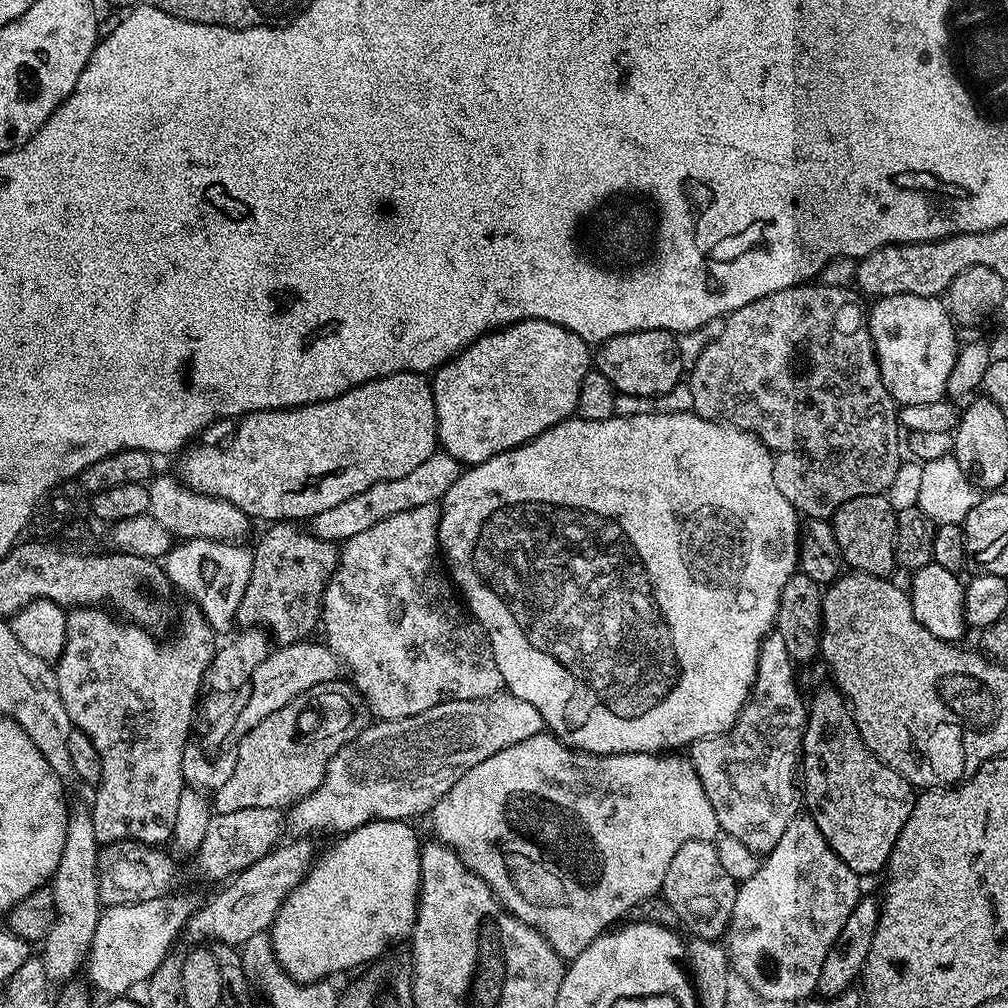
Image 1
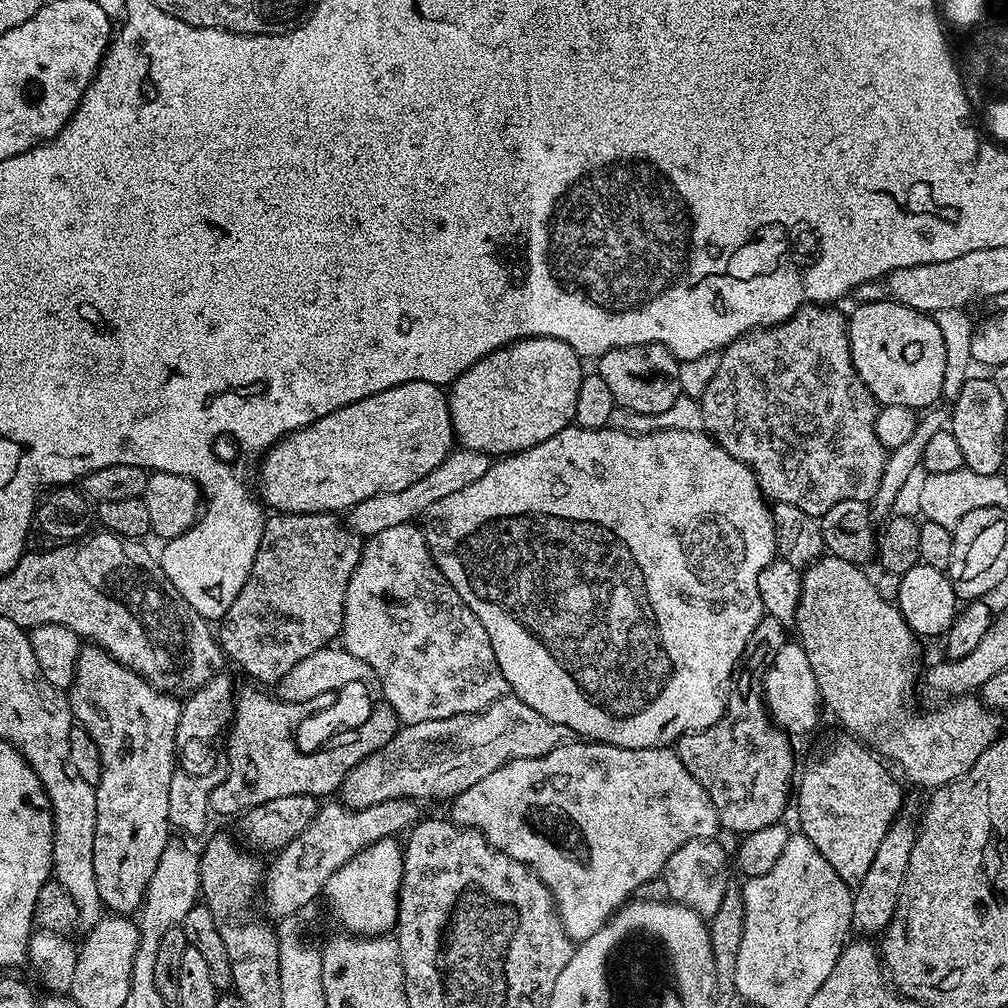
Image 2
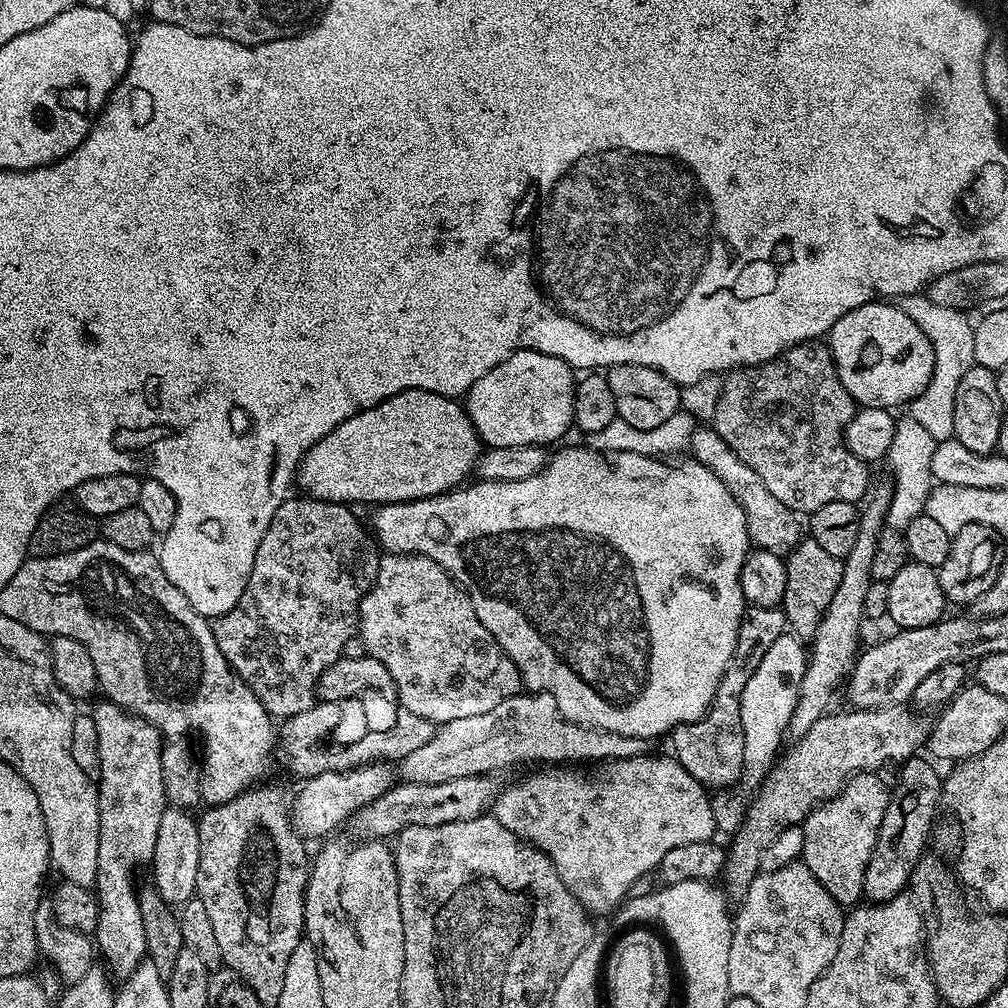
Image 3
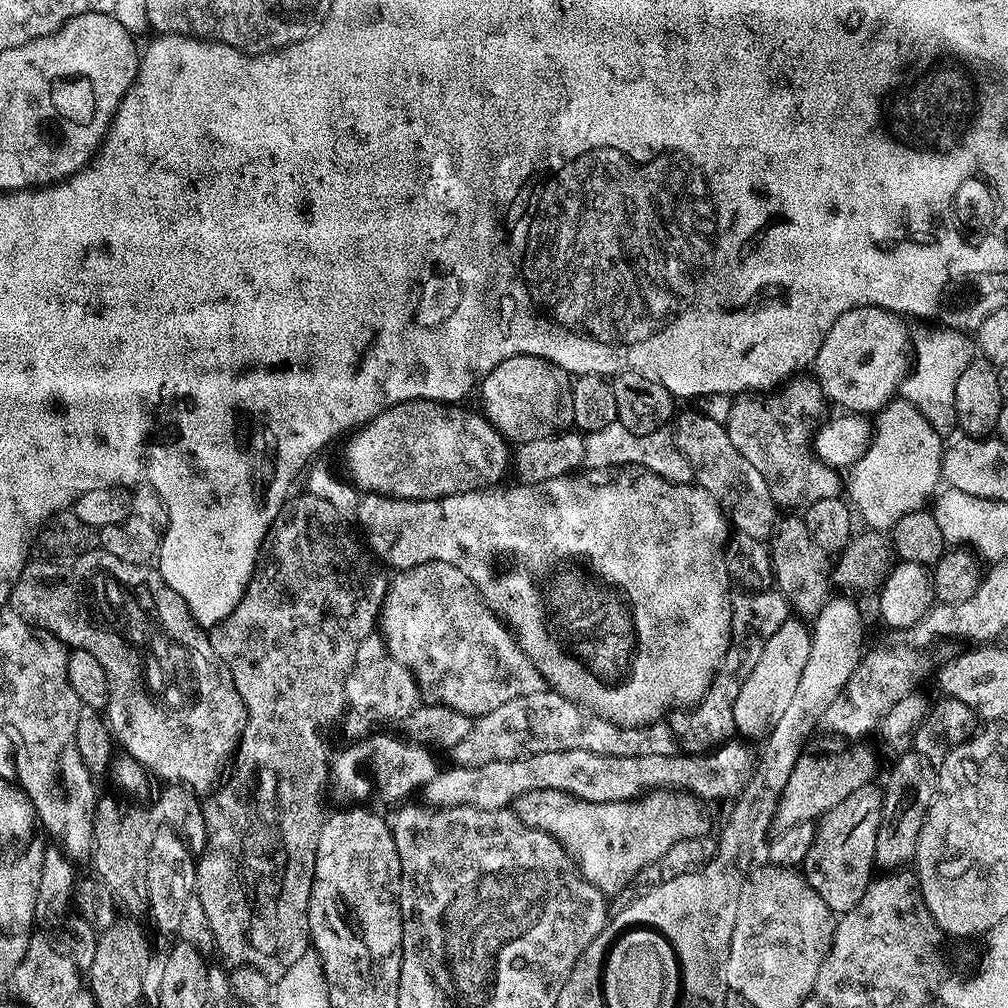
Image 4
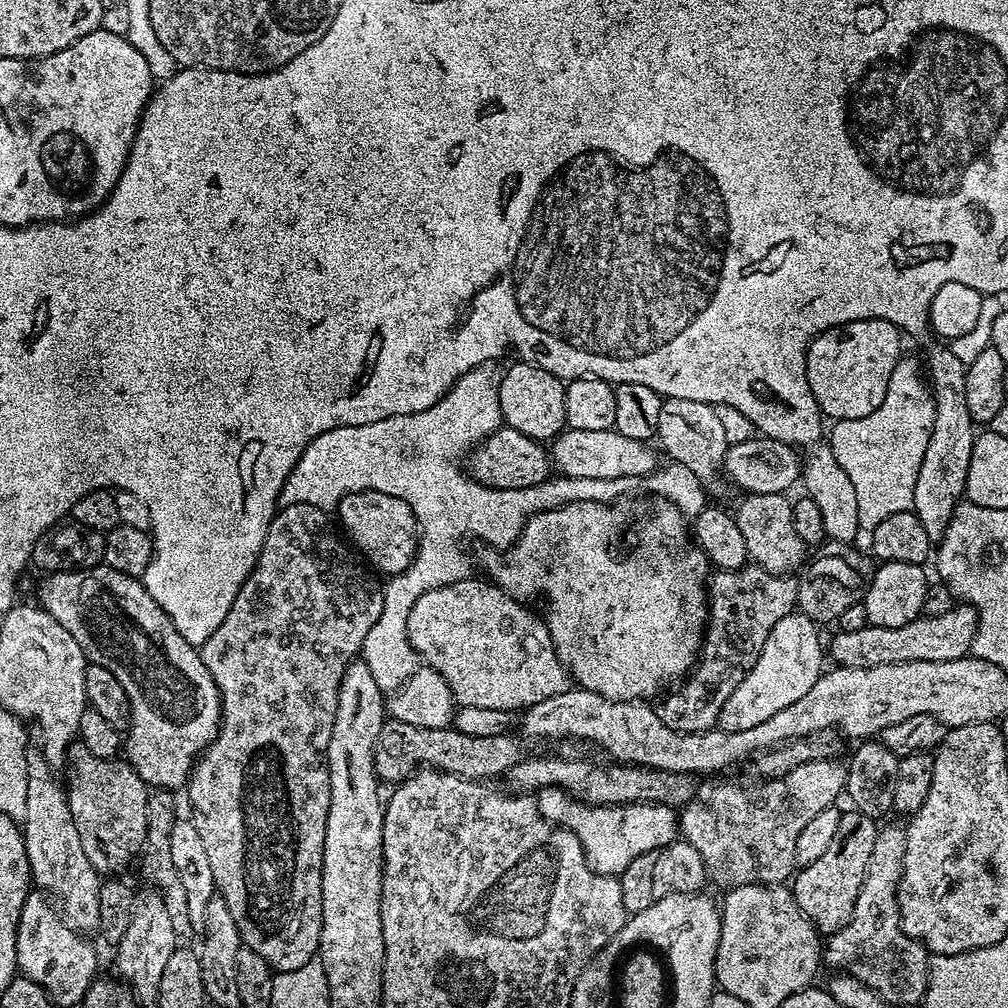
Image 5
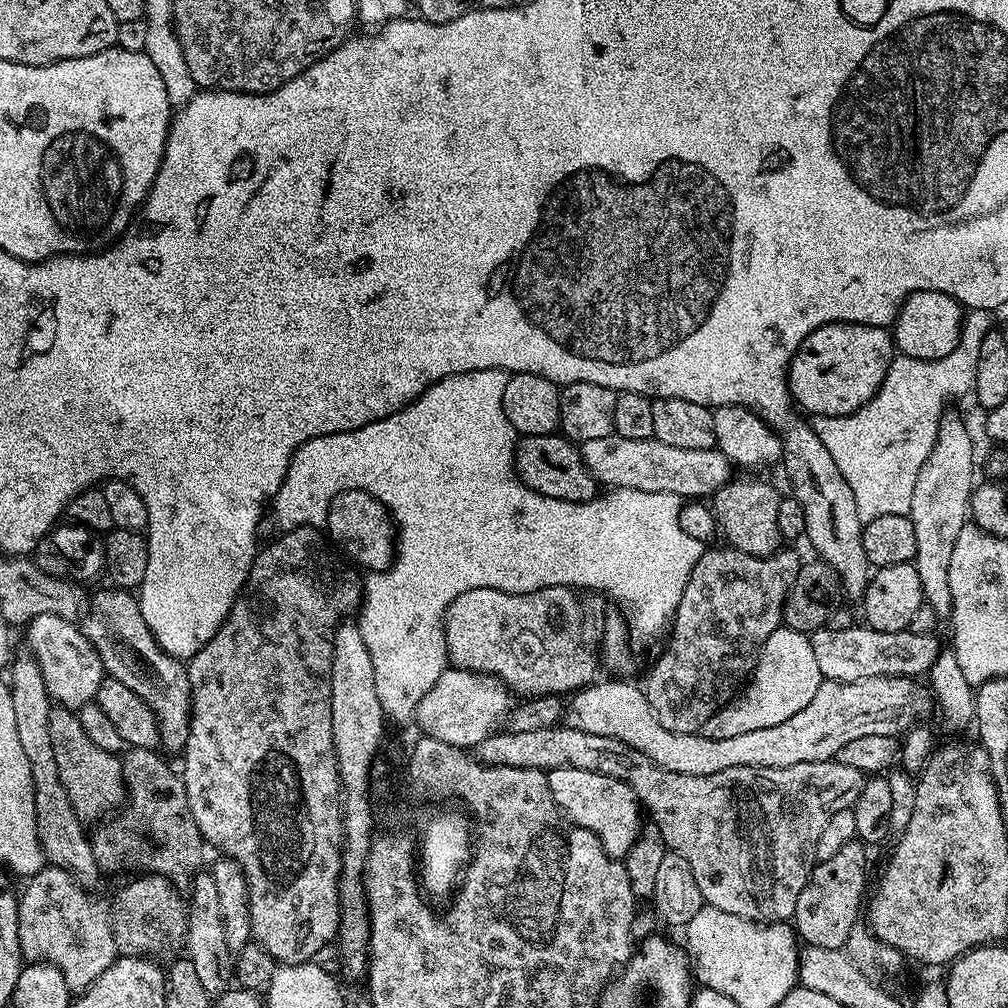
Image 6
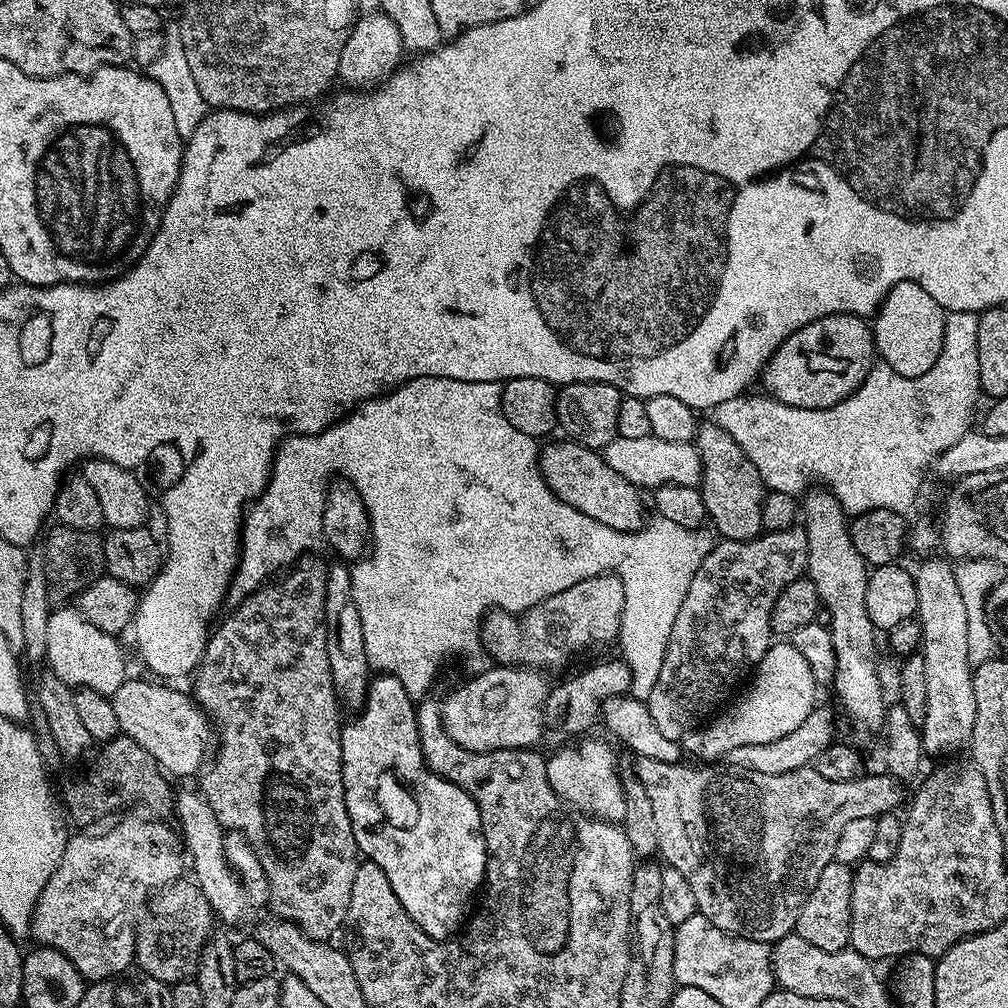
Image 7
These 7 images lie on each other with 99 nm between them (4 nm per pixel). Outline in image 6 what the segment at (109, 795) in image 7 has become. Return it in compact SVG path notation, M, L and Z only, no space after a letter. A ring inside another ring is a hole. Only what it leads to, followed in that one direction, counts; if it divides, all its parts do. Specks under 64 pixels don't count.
M129 747L122 756L122 770L124 784L127 790L126 801L123 806L102 821L99 821L91 831L91 853L95 865L101 873L108 874L122 869L130 864L142 867L147 873L160 874L181 889L189 889L192 878L201 871L202 860L206 846L203 836L194 821L194 814L190 811L189 798L186 796L183 777L171 768L157 755L155 749Z

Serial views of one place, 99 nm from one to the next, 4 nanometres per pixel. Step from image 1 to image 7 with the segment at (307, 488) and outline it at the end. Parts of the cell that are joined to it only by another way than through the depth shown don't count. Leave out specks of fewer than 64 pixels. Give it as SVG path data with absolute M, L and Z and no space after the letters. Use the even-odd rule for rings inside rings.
M567 438L559 439L553 439L548 442L553 444L540 448L540 473L553 494L562 502L574 506L574 510L586 514L586 518L602 522L602 526L610 526L619 532L635 532L643 527L646 515L644 504L640 501L641 489L626 482L622 474L610 470L597 449L576 444Z

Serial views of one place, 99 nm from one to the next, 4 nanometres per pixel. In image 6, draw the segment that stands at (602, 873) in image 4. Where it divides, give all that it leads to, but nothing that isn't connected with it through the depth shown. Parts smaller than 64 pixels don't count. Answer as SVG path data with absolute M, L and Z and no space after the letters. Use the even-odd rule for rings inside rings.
M555 768L547 773L547 778L556 807L573 824L595 834L602 842L606 855L623 858L628 853L642 831L642 805L624 780L577 768Z

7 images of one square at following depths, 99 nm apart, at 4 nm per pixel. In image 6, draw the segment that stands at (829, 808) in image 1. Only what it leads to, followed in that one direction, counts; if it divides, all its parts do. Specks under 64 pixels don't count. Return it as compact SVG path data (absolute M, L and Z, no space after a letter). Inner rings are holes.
M859 839L850 840L838 850L838 854L834 854L834 858L821 860L813 867L802 894L798 894L798 906L794 917L794 931L805 945L818 946L826 950L843 949L847 945L853 928L857 927L856 918L859 914L861 917L862 901L866 896L864 883L868 880L868 856L864 851L866 851L865 845Z

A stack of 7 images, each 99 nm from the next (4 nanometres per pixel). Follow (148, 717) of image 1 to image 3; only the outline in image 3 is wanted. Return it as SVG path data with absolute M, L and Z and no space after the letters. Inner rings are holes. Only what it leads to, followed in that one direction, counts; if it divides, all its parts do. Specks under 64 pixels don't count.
M103 702L90 712L98 728L98 795L100 833L98 834L98 874L94 891L100 903L94 944L104 955L103 967L117 981L124 981L145 959L147 944L139 910L136 867L147 865L158 842L158 822L166 807L162 774L161 729L148 720L124 711L117 704Z

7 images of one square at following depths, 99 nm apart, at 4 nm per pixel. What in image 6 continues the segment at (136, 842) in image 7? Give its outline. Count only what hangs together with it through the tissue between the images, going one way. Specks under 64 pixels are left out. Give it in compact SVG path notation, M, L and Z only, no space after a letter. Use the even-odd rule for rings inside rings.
M39 868L25 884L24 893L18 896L21 957L28 962L52 964L62 970L62 978L73 994L85 992L118 955L109 901L91 896L91 891L65 868Z

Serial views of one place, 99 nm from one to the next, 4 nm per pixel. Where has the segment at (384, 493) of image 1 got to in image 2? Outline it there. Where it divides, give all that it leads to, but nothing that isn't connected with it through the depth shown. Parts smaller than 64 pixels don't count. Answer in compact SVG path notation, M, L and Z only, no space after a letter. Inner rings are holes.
M459 446L453 447L440 466L434 466L426 478L418 478L418 482L413 482L411 486L406 486L406 490L394 490L386 494L374 494L374 498L362 498L353 508L349 508L346 513L346 523L357 536L367 538L382 534L382 530L391 530L394 526L402 526L419 521L434 502L442 502L449 494L454 494L457 490L462 490L466 486L474 486L486 470L494 463L493 457L487 456L485 452L470 450Z

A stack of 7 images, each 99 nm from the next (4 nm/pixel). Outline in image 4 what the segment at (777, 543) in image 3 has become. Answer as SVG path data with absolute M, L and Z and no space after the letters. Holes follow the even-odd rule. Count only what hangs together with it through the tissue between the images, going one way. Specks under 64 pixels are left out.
M695 409L688 410L681 415L679 413L675 417L674 425L672 432L676 449L686 458L686 462L690 462L695 483L699 484L701 488L705 488L720 503L720 509L724 511L729 525L736 532L750 534L750 538L761 542L767 541L773 535L774 527L778 522L778 515L776 516L778 505L772 499L764 475L758 470L754 470L754 466L750 466L750 462L746 462L746 458L742 458L742 454L738 454L738 450L734 450L734 442L730 442L727 427L721 421L712 419Z

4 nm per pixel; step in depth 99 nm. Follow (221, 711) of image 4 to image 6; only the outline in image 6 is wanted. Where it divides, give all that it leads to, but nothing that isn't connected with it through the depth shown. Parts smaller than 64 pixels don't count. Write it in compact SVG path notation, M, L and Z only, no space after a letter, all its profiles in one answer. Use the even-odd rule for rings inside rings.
M107 587L91 593L78 627L94 646L98 658L102 658L105 673L130 686L150 706L160 731L159 747L179 753L192 721L192 691L185 661L176 660L160 648L150 626L146 626L146 618L142 618L139 599L131 591Z

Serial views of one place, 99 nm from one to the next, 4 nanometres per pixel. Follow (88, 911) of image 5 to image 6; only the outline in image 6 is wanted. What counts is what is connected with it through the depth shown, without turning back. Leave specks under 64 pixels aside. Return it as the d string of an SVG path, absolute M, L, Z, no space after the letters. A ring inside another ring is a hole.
M23 651L11 657L10 687L14 706L14 723L18 729L22 750L26 753L26 762L30 762L30 774L34 782L34 810L44 859L49 865L65 868L67 872L71 872L81 884L92 886L96 879L101 879L102 873L95 865L94 856L91 853L89 833L86 830L84 832L85 825L76 816L74 807L66 796L65 787L58 778L58 765L55 762L53 747L50 746L49 721L54 701L48 695L36 657L31 651Z

